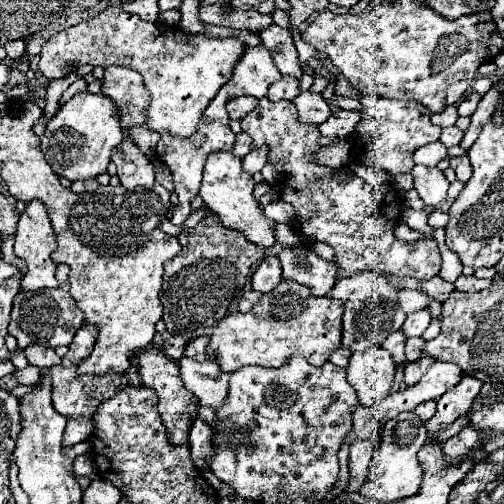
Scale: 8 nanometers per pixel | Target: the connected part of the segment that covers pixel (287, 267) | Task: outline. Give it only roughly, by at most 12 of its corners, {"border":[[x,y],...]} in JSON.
{"border":[[307,247],[279,253],[283,277],[327,295],[337,267]]}

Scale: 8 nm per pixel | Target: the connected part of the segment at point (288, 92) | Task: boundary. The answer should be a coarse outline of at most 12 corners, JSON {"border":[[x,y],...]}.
{"border":[[283,75],[269,87],[271,101],[293,101],[301,93],[299,79]]}

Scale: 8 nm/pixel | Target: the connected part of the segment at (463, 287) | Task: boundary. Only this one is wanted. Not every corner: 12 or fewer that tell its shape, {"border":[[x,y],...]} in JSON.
{"border":[[461,275],[453,285],[457,291],[481,291],[489,279]]}

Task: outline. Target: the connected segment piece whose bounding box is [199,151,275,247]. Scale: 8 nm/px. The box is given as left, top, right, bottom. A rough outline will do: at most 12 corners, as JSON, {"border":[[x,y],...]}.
{"border":[[229,151],[209,155],[199,189],[221,223],[273,247],[253,177]]}

